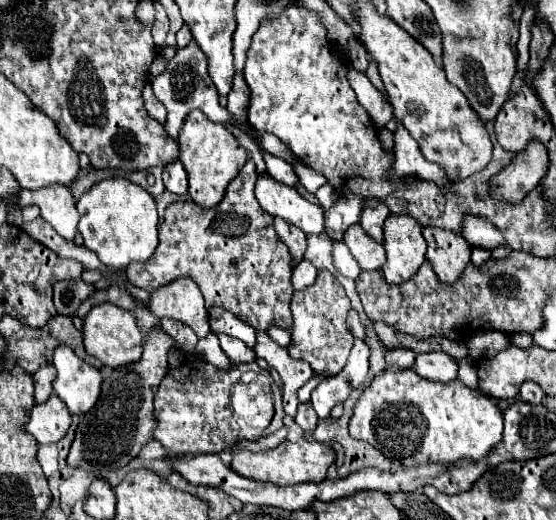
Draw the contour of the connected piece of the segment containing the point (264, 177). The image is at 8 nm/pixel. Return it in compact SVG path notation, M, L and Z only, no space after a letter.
M270 173L258 175L256 199L266 213L272 217L282 217L284 221L296 225L304 233L324 231L324 211L298 195L296 189L270 179Z

